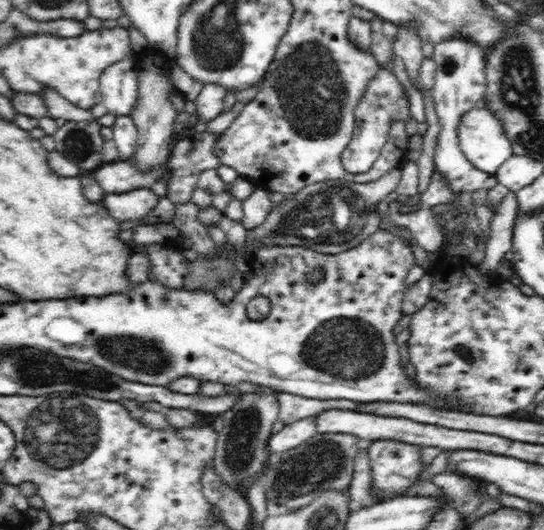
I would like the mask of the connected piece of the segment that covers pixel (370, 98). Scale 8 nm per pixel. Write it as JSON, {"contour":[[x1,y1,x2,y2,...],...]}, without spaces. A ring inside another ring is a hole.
{"contour":[[380,65,373,77,368,82,364,96,355,106,352,136,345,150,341,152,341,163,344,169,352,174,360,174,370,170,372,163,378,158,380,151,387,143,392,122,396,122,396,120,408,122,411,119,406,90,397,80,396,75]]}

